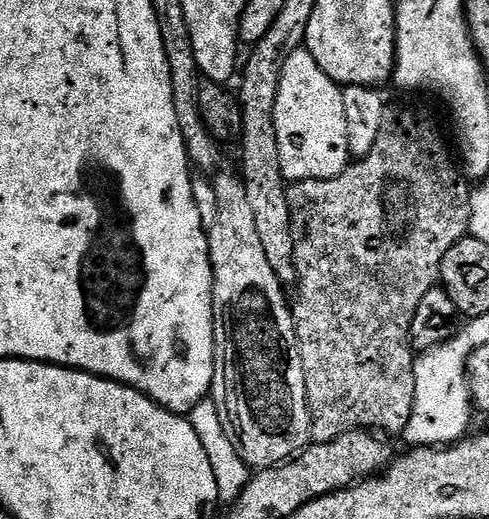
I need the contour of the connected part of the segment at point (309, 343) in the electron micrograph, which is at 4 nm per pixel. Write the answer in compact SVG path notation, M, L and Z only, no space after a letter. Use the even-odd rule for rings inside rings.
M392 107L387 113L385 122L381 122L381 135L377 138L377 143L373 145L373 150L369 150L369 154L365 154L362 158L356 159L354 163L348 166L340 176L334 176L328 180L301 180L292 183L287 189L287 201L291 207L291 225L293 226L293 234L295 235L295 270L297 273L297 289L299 288L299 293L297 293L296 296L293 296L295 333L299 339L301 366L305 370L307 409L311 411L311 438L316 444L324 444L330 440L336 440L336 438L346 432L358 432L360 430L374 430L379 434L384 434L383 432L395 432L395 434L401 434L405 430L405 426L413 414L413 398L415 397L415 362L417 359L416 353L413 351L411 346L413 314L417 314L417 306L421 306L421 298L425 298L425 294L429 294L429 290L440 283L439 271L441 270L441 262L445 258L445 254L449 254L449 250L453 250L455 243L468 235L471 227L471 198L473 192L470 187L467 189L468 181L465 179L464 173L461 171L460 165L457 163L453 152L452 156L453 157L451 157L450 150L447 149L446 142L443 141L442 134L435 129L435 124L429 117L422 116L419 112L410 112L407 108Z

